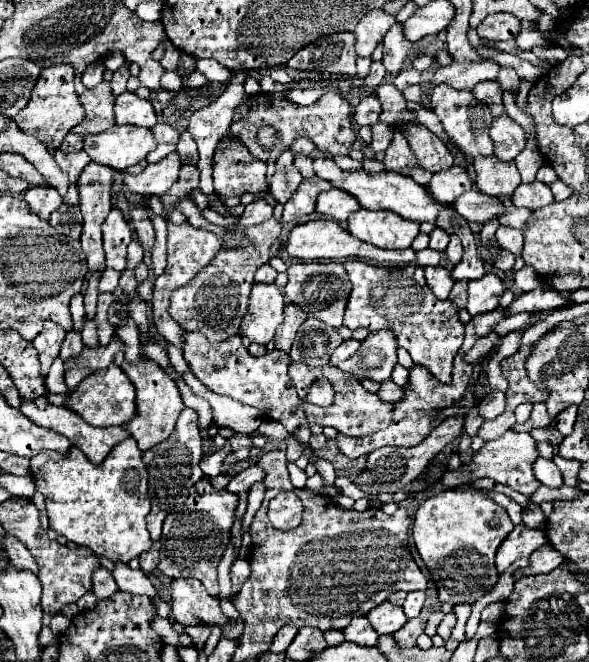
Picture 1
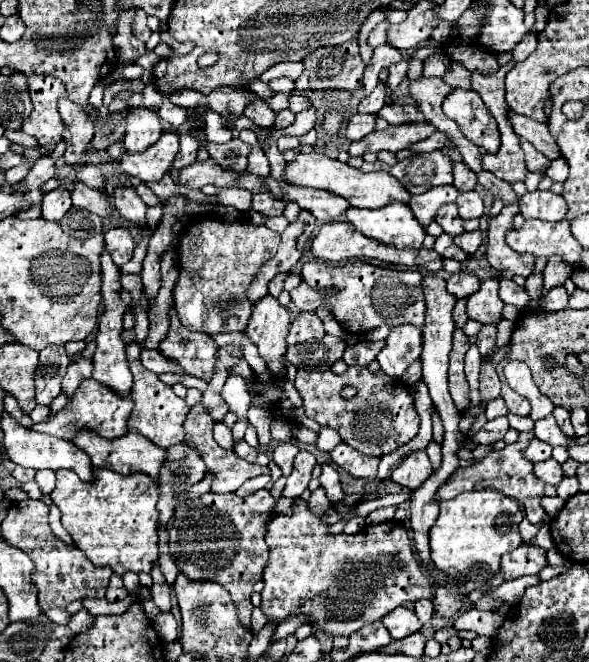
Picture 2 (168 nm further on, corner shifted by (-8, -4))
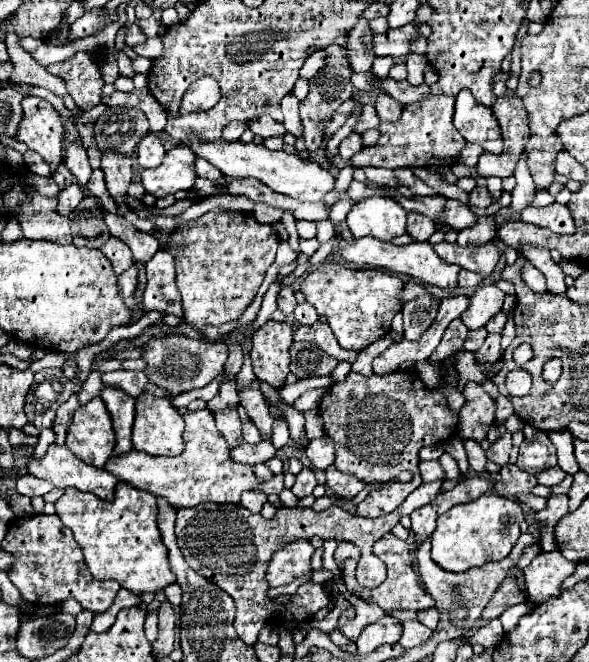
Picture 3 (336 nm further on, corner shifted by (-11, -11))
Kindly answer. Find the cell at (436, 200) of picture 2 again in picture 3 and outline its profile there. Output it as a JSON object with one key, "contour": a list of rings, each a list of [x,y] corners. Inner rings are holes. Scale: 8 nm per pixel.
{"contour":[[[409,212],[407,234],[411,234],[413,240],[427,242],[435,230],[437,230],[437,224],[431,218],[427,218],[425,214],[419,214],[419,212]]]}

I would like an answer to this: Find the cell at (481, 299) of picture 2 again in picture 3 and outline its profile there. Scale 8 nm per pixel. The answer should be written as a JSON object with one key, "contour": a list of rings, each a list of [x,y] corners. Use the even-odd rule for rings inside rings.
{"contour":[[[485,284],[471,294],[469,308],[461,314],[463,324],[469,330],[477,330],[485,326],[503,306],[505,294],[495,284]]]}

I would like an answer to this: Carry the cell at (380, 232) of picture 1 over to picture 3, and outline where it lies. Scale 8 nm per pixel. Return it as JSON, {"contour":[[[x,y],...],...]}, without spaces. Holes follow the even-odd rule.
{"contour":[[[369,196],[347,214],[347,226],[355,238],[373,236],[389,242],[407,232],[407,210],[389,196]]]}

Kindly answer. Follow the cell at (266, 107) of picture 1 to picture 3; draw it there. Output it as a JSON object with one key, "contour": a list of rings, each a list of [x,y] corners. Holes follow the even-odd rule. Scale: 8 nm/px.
{"contour":[[[431,96],[431,100],[423,100],[423,104],[411,104],[411,108],[403,108],[401,120],[395,124],[381,122],[381,138],[373,146],[365,146],[353,158],[353,166],[381,166],[381,168],[413,168],[425,166],[435,168],[443,164],[451,164],[453,158],[465,146],[463,136],[453,128],[453,96]]]}

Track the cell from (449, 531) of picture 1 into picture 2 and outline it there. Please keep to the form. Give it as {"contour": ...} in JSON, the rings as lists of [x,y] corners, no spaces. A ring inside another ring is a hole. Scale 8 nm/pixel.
{"contour":[[[492,489],[462,493],[450,501],[440,501],[440,515],[430,529],[432,561],[454,581],[480,577],[484,585],[490,575],[500,569],[502,555],[524,543],[518,533],[518,525],[522,519],[522,505],[516,499],[510,499]],[[476,567],[486,567],[488,571],[474,571]]]}

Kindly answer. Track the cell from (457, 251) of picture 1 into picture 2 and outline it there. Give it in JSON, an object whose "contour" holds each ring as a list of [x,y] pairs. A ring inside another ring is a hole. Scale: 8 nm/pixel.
{"contour":[[[476,229],[476,231],[470,231],[470,233],[456,235],[456,237],[454,237],[454,243],[456,243],[460,249],[464,249],[468,255],[474,255],[476,249],[480,247],[480,243],[482,243],[482,233],[480,233],[480,229]]]}

